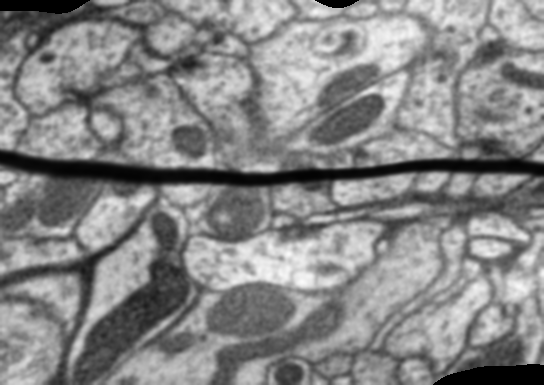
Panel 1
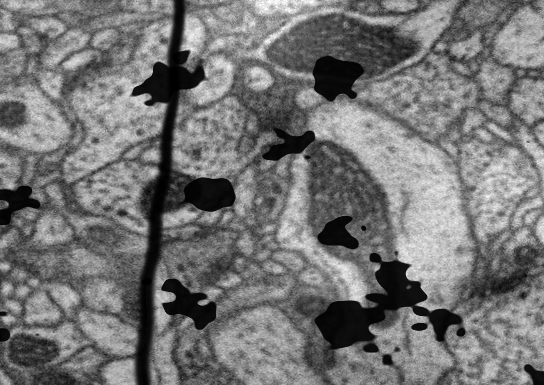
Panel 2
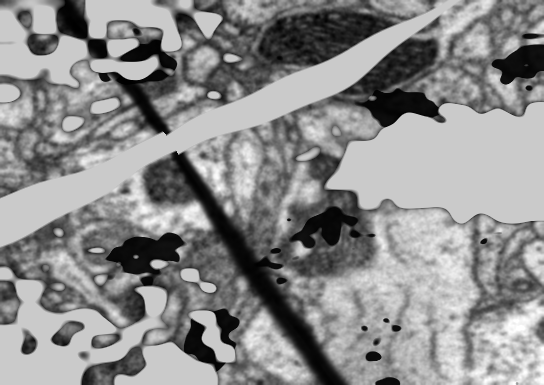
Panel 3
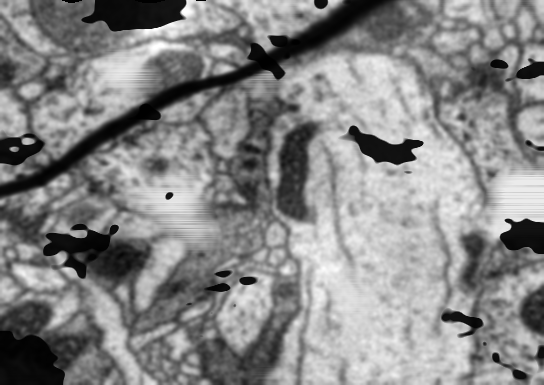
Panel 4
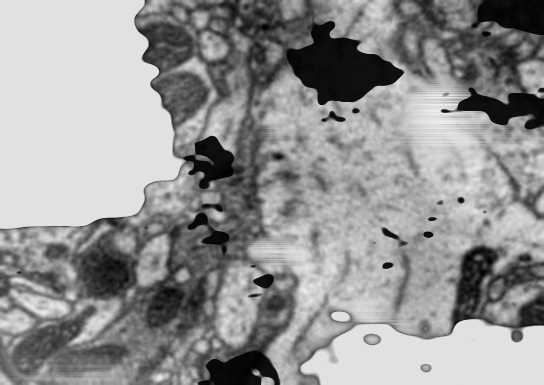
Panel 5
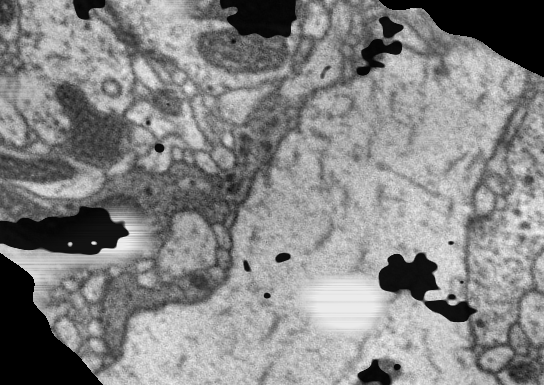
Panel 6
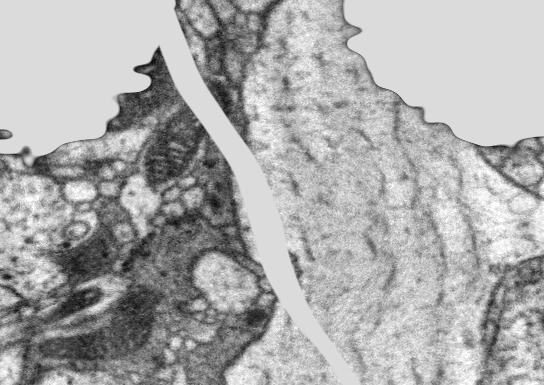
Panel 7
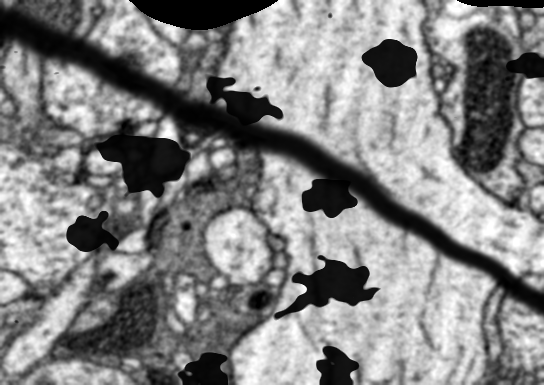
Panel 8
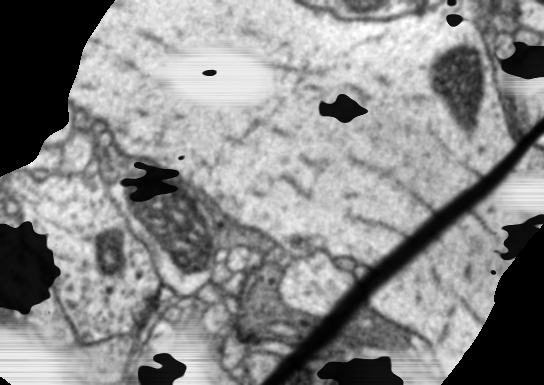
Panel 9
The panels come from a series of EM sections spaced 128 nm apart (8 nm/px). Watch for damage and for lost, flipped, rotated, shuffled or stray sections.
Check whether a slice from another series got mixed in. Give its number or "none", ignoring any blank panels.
1

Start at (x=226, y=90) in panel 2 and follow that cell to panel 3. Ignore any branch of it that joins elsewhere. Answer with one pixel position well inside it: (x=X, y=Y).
(x=202, y=63)

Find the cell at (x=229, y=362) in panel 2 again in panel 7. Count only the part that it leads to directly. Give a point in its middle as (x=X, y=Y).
(x=230, y=288)

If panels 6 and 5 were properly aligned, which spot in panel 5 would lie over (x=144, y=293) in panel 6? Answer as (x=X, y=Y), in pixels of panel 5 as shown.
(x=227, y=350)

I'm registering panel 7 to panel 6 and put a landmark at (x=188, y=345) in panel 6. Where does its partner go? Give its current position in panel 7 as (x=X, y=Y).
(x=290, y=366)

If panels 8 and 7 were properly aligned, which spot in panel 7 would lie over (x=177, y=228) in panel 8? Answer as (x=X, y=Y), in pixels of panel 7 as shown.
(x=154, y=256)

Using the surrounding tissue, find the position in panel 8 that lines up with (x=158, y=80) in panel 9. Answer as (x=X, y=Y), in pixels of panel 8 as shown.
(x=285, y=35)

